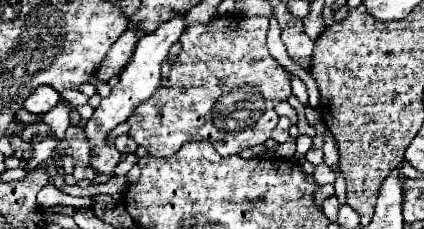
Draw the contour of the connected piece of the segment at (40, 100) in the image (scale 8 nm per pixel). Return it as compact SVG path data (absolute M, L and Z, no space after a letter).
M42 85L34 93L30 93L30 97L26 97L24 109L28 109L34 115L38 115L38 113L50 111L58 101L60 101L60 93L50 89L48 85Z

